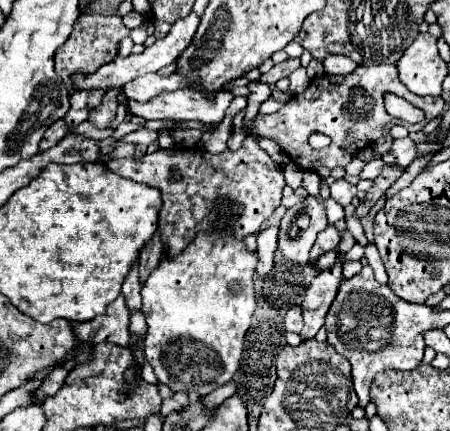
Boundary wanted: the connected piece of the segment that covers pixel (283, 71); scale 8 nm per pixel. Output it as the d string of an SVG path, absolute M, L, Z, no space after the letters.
M288 59L288 61L284 61L284 63L278 63L278 65L274 65L268 73L264 73L258 81L260 83L266 83L266 85L274 85L278 79L282 79L282 77L288 77L294 69L298 69L300 67L300 59Z

